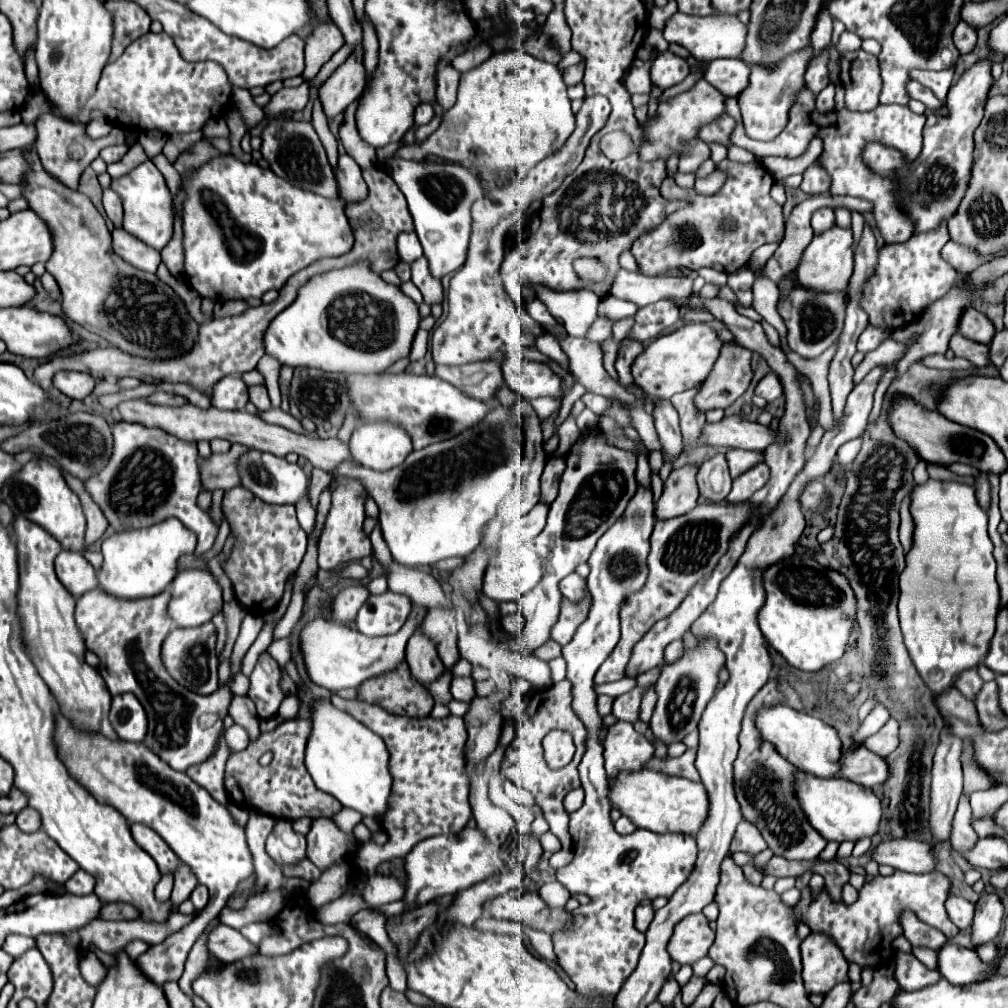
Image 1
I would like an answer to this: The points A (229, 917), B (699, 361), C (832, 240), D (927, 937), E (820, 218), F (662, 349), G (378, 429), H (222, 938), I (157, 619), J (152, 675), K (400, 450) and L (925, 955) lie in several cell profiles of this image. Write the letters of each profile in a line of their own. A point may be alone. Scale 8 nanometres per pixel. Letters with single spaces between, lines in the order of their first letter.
A
B F
C
D
E
G K
H
I J
L

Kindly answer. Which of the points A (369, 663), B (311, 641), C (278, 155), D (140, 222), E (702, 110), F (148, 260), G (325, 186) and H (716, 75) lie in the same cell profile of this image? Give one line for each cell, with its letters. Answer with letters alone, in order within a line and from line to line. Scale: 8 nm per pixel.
A B
C G
D
E
F
H

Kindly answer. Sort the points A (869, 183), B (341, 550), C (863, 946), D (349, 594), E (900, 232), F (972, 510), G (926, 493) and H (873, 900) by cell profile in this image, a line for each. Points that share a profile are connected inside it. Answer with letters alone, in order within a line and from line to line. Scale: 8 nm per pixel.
A E
B
C H
D
F G

